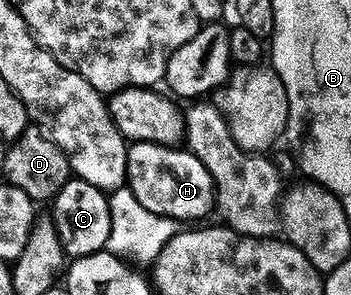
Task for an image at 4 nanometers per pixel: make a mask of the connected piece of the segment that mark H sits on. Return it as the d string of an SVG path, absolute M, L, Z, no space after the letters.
M130 142L125 153L125 177L128 189L135 193L139 205L143 205L143 209L151 209L151 213L159 213L178 221L201 221L208 211L214 210L211 173L207 173L199 157L180 146L165 147L161 143Z

